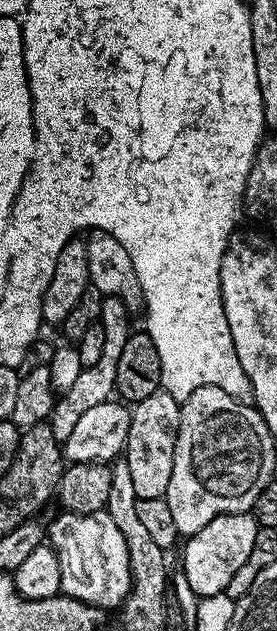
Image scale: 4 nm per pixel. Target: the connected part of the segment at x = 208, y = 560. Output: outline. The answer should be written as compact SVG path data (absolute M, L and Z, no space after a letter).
M252 512L228 513L211 519L207 527L184 542L185 554L181 557L181 565L185 568L185 581L194 593L194 598L219 597L224 594L235 571L239 571L247 555L251 555L251 546L255 543L258 528Z

